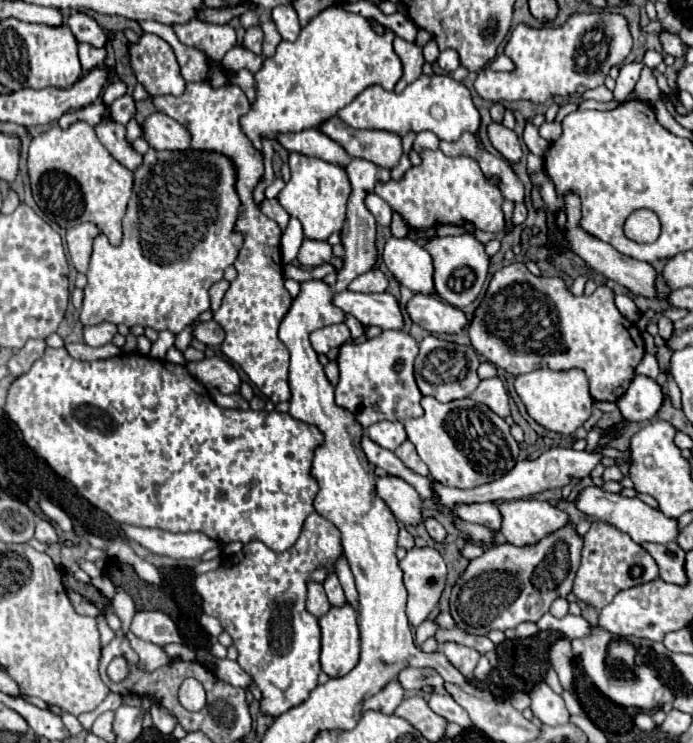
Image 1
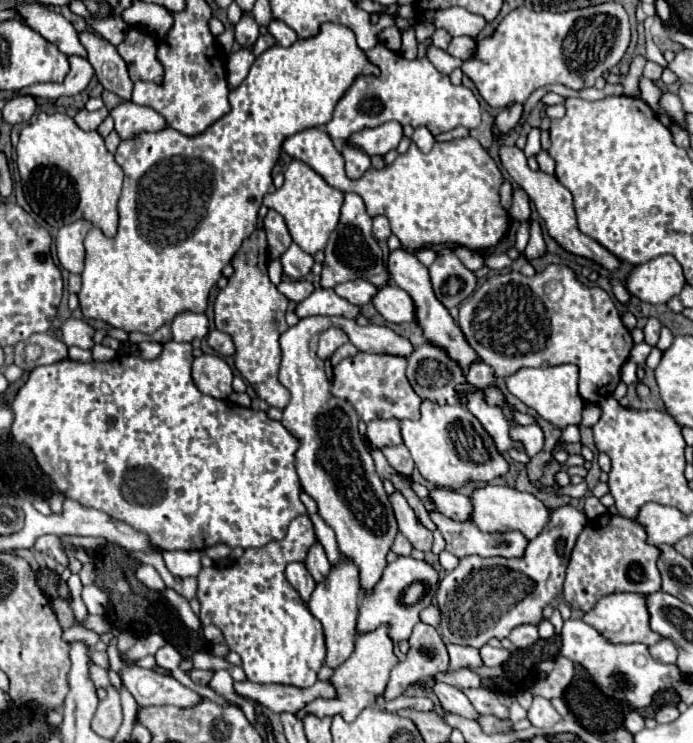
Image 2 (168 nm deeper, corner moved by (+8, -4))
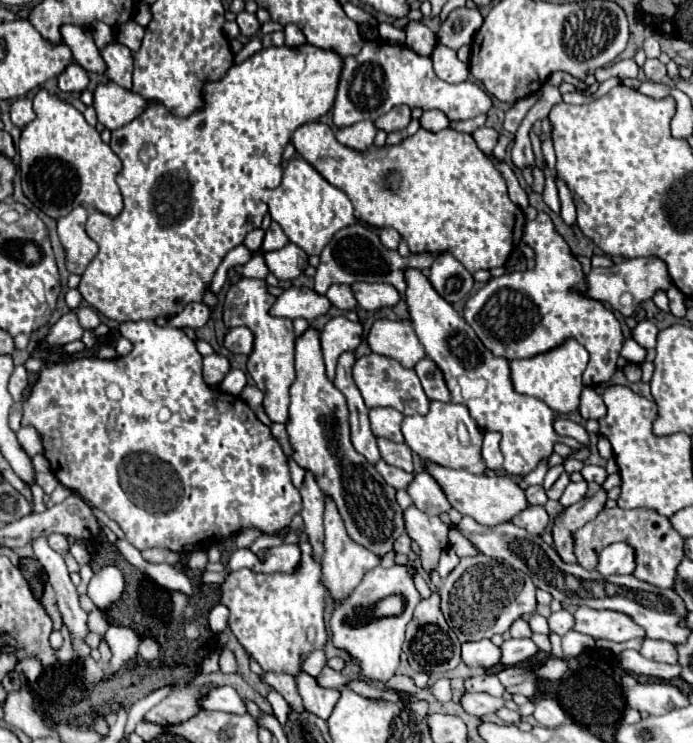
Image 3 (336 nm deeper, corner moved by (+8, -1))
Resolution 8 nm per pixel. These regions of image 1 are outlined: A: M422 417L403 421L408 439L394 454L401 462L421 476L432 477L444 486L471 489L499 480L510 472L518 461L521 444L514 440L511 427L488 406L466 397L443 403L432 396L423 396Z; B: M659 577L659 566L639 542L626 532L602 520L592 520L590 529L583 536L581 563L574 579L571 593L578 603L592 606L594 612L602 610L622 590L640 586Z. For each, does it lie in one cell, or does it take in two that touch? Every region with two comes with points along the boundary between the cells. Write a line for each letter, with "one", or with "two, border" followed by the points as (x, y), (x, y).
A: two, border (407, 440), (413, 445), (417, 455), (425, 464), (429, 476)
B: one

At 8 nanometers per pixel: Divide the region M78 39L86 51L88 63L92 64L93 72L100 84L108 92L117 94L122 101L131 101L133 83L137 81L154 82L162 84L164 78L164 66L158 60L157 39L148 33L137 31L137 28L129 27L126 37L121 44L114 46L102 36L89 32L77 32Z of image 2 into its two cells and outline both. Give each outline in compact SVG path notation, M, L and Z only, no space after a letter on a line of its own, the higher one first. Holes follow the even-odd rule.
M129 27L124 40L116 46L133 83L143 81L162 84L164 66L158 60L157 41L148 33Z
M92 30L77 34L87 53L85 57L104 89L117 94L122 101L131 101L133 82L116 46Z

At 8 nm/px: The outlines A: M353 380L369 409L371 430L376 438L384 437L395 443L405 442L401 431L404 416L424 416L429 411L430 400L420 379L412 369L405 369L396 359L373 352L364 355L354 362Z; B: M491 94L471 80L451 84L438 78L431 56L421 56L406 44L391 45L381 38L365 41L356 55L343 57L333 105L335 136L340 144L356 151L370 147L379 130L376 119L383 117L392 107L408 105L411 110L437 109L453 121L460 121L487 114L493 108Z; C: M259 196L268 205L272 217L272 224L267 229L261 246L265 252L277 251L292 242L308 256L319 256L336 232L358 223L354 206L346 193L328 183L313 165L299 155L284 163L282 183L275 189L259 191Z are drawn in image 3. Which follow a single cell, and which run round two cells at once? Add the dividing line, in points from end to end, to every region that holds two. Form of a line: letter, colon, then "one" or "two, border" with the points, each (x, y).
A: two, border (369, 409), (372, 406), (392, 406), (405, 415)
B: two, border (374, 122), (371, 119), (358, 120), (347, 127), (338, 127), (336, 129)
C: two, border (272, 222), (274, 221), (281, 228), (289, 241)

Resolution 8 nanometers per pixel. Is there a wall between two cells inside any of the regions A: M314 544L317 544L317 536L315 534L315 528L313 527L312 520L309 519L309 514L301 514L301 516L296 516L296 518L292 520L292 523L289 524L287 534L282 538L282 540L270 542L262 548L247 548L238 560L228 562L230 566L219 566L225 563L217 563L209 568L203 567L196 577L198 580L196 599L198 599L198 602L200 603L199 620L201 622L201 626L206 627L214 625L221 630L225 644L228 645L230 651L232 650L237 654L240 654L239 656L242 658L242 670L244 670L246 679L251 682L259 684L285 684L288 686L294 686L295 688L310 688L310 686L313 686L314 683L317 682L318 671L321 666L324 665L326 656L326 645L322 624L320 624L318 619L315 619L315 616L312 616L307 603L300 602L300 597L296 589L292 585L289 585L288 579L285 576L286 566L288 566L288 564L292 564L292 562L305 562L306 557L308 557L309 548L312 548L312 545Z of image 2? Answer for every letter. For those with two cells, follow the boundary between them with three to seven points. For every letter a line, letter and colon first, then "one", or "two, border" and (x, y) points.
A: one

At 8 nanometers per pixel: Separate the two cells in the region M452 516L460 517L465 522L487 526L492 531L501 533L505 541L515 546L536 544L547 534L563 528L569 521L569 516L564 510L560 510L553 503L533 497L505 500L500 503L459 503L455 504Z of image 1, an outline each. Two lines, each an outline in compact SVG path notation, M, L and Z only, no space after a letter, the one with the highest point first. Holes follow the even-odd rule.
M533 497L497 503L501 515L498 531L515 546L536 544L547 534L568 524L569 516L553 503Z
M494 502L455 504L452 516L460 517L465 522L487 526L495 532L500 530L501 515Z

